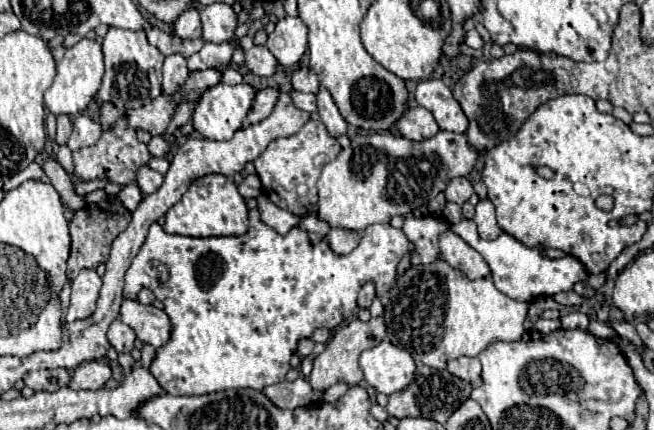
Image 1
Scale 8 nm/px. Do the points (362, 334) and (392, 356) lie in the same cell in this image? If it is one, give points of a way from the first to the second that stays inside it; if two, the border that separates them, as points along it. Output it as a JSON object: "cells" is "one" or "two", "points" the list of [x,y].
{"cells":"two","points":[[363,383],[363,370],[359,367],[361,353],[367,349],[372,349],[375,345],[379,345],[382,340],[387,339]]}

